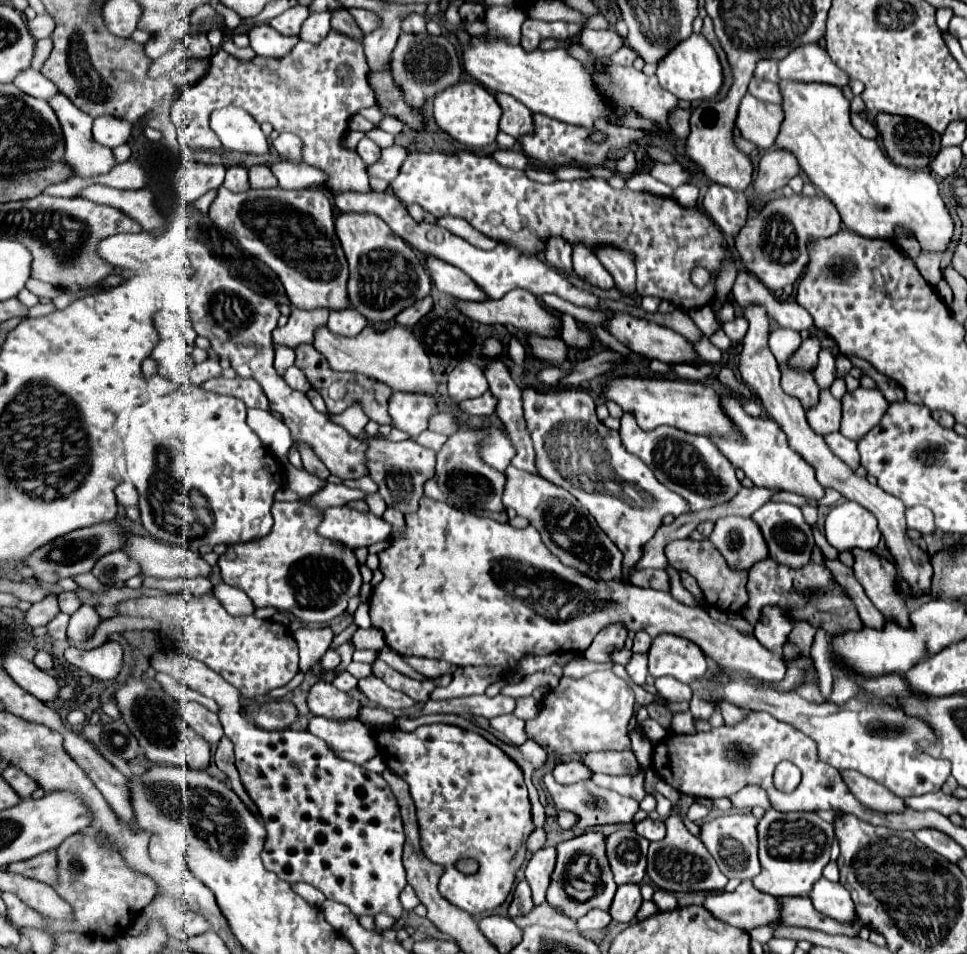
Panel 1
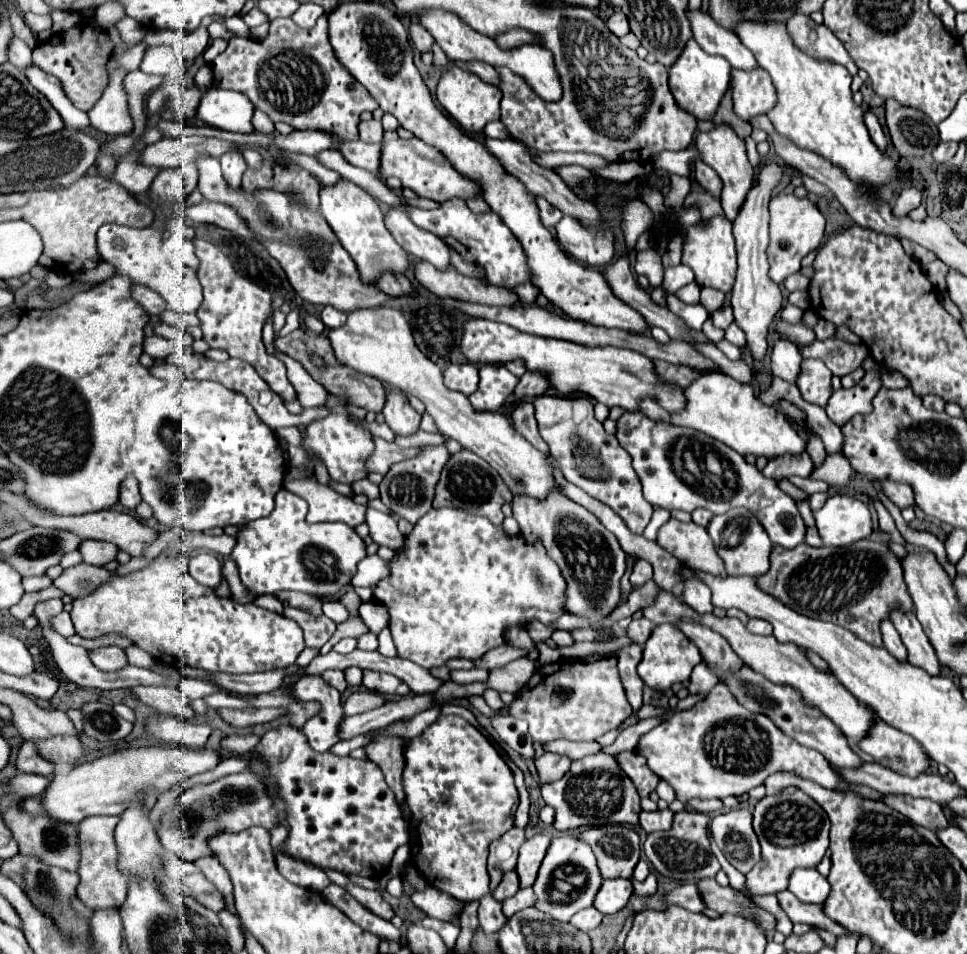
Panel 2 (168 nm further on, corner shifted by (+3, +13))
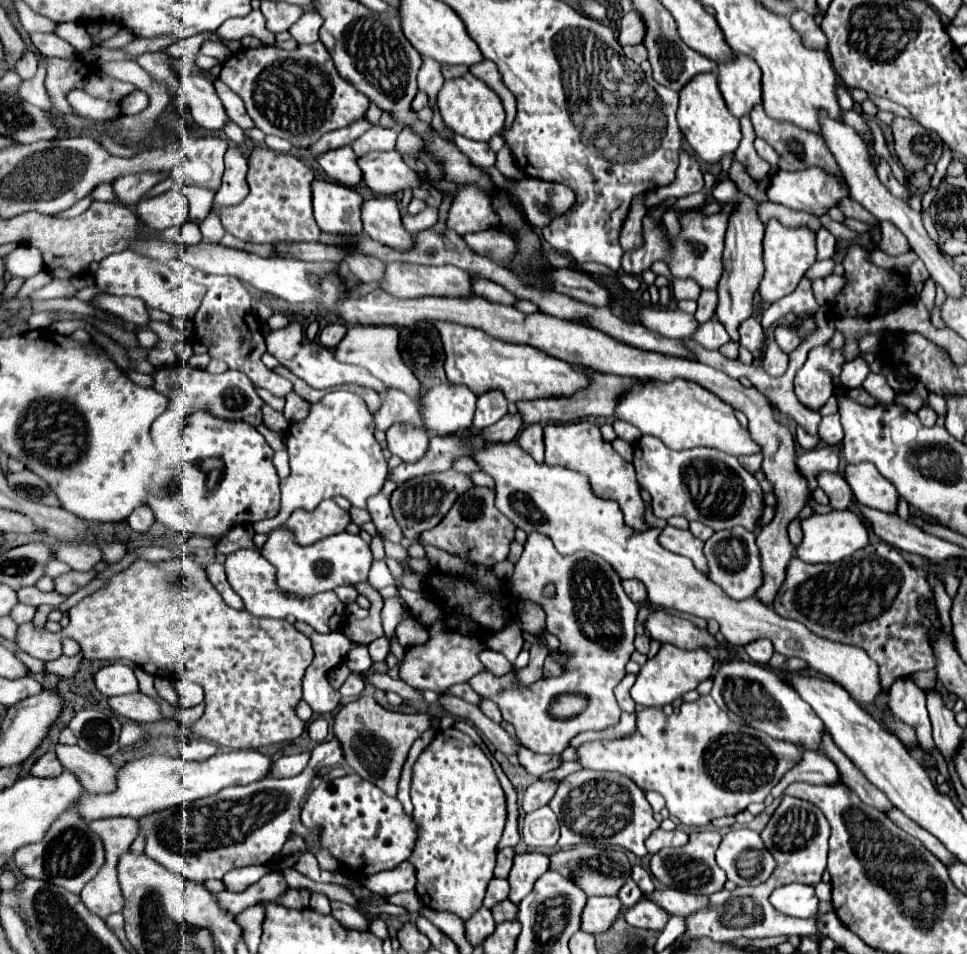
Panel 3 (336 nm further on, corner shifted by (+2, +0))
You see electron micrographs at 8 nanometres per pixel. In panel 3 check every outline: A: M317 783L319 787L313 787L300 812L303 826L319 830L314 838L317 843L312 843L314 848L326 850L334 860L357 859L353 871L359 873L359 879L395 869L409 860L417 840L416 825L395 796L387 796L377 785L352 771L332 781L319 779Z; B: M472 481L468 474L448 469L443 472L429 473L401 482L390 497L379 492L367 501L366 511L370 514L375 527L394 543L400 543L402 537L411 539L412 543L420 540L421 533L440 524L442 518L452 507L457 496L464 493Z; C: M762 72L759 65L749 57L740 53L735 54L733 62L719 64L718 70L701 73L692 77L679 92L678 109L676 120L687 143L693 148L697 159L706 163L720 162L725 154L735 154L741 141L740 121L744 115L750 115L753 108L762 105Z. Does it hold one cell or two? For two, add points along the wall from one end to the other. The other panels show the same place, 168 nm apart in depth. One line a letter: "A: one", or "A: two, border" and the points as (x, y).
A: one
B: two, border (390, 497), (389, 508), (403, 536)
C: two, border (718, 70), (717, 81), (720, 94), (726, 108), (738, 120)

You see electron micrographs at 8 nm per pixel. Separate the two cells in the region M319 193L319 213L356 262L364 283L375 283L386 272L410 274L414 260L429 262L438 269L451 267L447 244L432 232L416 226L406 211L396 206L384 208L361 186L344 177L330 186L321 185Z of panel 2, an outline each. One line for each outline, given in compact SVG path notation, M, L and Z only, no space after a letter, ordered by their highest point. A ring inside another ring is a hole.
M341 177L341 180L330 186L321 185L320 215L332 227L342 247L356 262L364 283L375 283L381 275L393 272L393 275L405 275L412 272L412 260L394 240L394 236L386 229L384 222L384 206L377 202L371 194L361 186Z
M396 206L384 208L384 222L396 243L408 252L412 261L426 261L438 269L451 267L447 244L432 232L416 226L406 211Z

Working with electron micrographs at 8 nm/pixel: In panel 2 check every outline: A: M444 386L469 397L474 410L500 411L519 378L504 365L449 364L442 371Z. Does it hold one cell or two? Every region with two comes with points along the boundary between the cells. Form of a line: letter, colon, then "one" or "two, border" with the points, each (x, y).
A: two, border (478, 366), (477, 387), (469, 397)

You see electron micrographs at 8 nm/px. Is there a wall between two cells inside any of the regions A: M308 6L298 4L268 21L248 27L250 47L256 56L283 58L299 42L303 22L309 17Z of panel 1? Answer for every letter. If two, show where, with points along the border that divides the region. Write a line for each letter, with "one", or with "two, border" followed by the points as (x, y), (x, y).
A: two, border (267, 24), (282, 34), (297, 37)

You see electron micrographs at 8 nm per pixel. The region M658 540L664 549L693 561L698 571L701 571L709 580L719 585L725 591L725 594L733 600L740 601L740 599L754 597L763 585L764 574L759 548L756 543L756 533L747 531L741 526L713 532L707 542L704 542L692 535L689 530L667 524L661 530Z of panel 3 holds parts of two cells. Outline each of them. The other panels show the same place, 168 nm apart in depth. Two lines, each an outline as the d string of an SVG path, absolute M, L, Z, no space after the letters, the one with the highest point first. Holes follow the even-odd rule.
M671 525L665 526L659 534L659 544L669 551L687 557L693 561L695 568L703 575L709 577L709 566L704 553L704 541L698 539L689 530Z
M741 526L713 532L707 542L704 542L704 553L709 566L709 580L719 585L728 597L740 601L756 596L764 581L756 533L747 531Z

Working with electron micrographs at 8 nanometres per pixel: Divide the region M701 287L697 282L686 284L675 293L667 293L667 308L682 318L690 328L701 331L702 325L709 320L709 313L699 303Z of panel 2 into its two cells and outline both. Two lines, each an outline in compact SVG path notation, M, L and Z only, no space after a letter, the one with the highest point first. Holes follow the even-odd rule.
M697 282L686 284L683 288L679 288L675 292L677 299L680 299L685 304L698 304L700 300L701 287L698 286Z
M667 293L667 308L682 318L690 328L701 331L702 325L709 320L709 313L702 304L685 304L677 299L675 293Z

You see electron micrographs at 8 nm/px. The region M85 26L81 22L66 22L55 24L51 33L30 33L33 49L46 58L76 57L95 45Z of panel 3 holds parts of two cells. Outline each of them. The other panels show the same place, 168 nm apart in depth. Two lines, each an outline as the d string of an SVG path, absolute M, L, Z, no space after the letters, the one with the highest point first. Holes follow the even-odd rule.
M66 22L55 24L53 33L69 42L80 55L94 46L94 40L88 35L86 25L81 22Z
M30 33L33 49L39 56L46 58L60 57L72 58L78 56L73 46L65 39L56 35L56 33Z

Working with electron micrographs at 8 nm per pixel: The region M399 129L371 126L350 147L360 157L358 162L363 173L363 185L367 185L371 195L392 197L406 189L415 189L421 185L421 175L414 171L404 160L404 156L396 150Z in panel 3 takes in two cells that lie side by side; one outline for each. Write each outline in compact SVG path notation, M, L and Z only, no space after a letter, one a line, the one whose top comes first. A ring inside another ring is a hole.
M379 125L371 126L350 147L358 157L367 153L388 152L396 150L399 129L384 128Z
M397 150L367 153L358 162L363 173L363 185L373 191L371 195L392 197L421 185L421 175L409 167Z

